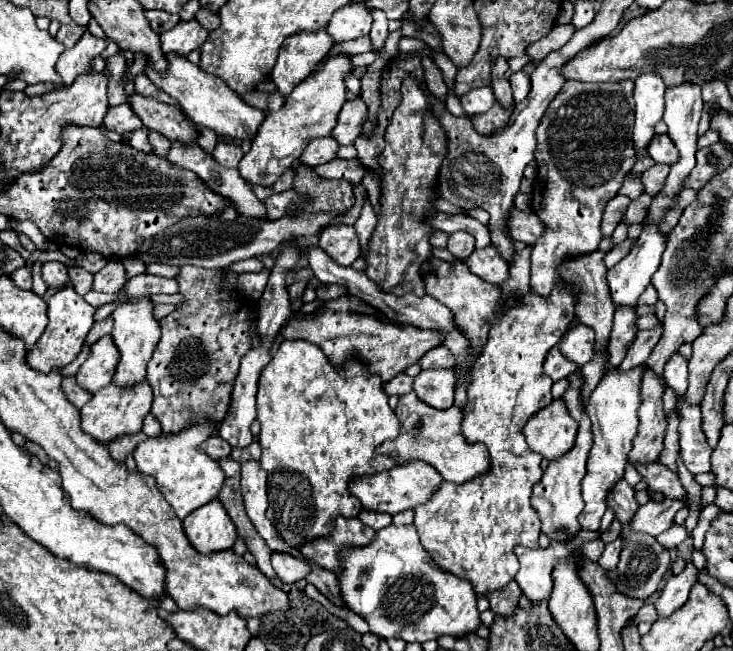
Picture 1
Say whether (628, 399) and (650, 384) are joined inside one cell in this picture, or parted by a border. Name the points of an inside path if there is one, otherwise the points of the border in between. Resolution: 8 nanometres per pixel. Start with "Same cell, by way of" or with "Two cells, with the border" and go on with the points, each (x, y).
Two cells, with the border (628, 462), (629, 452), (633, 449), (633, 440), (638, 432), (638, 409), (641, 405), (640, 389), (644, 367)

